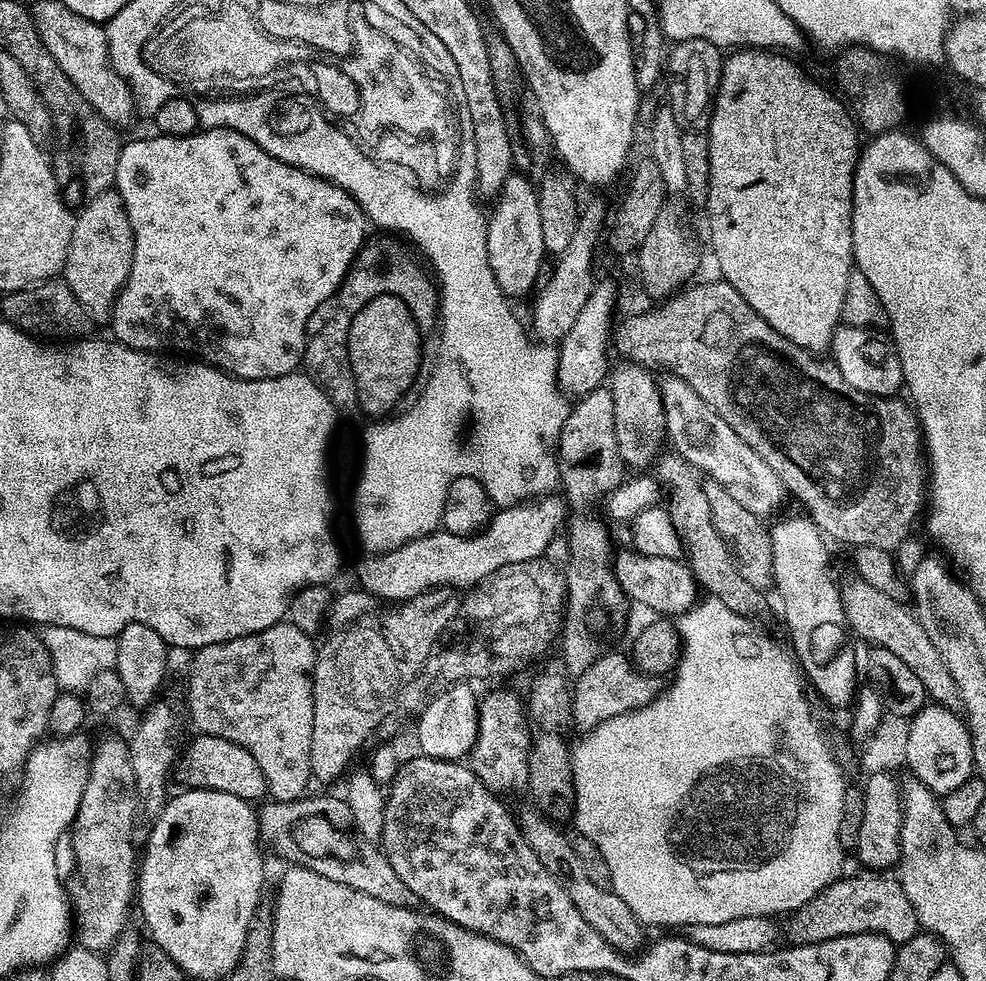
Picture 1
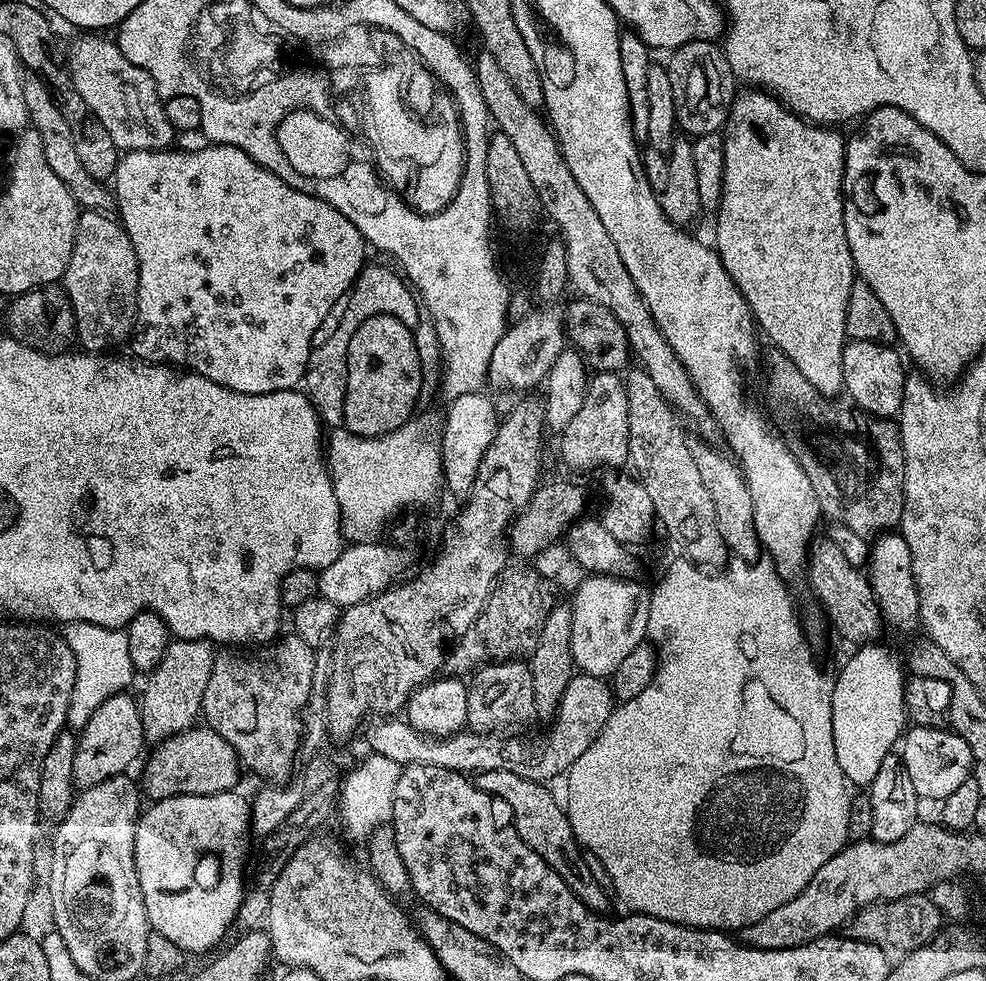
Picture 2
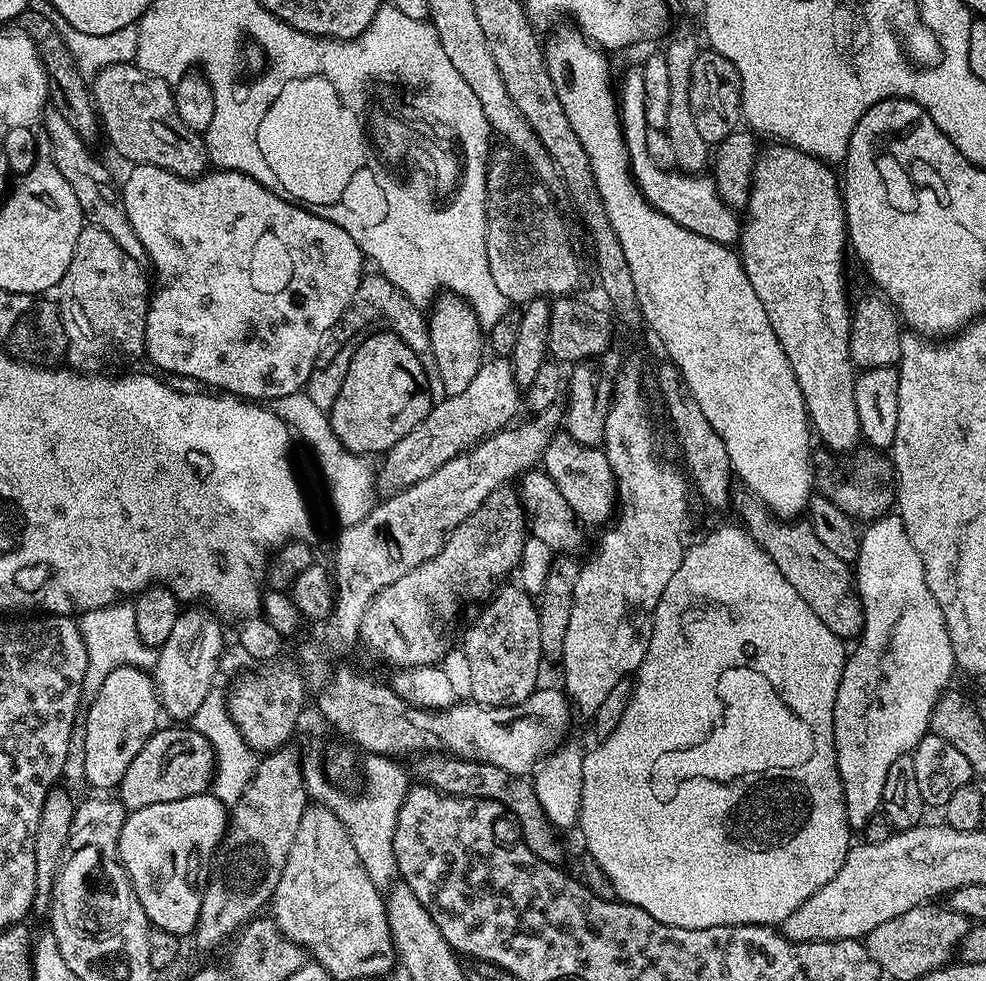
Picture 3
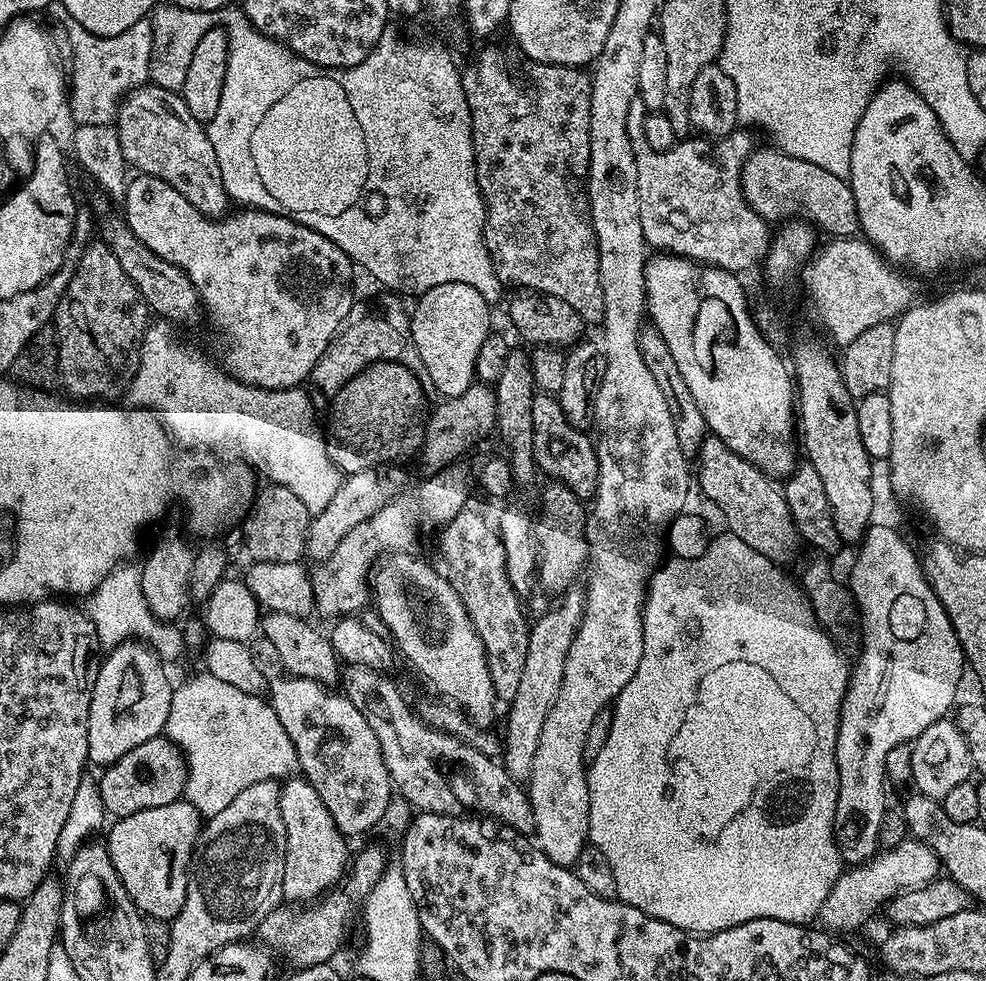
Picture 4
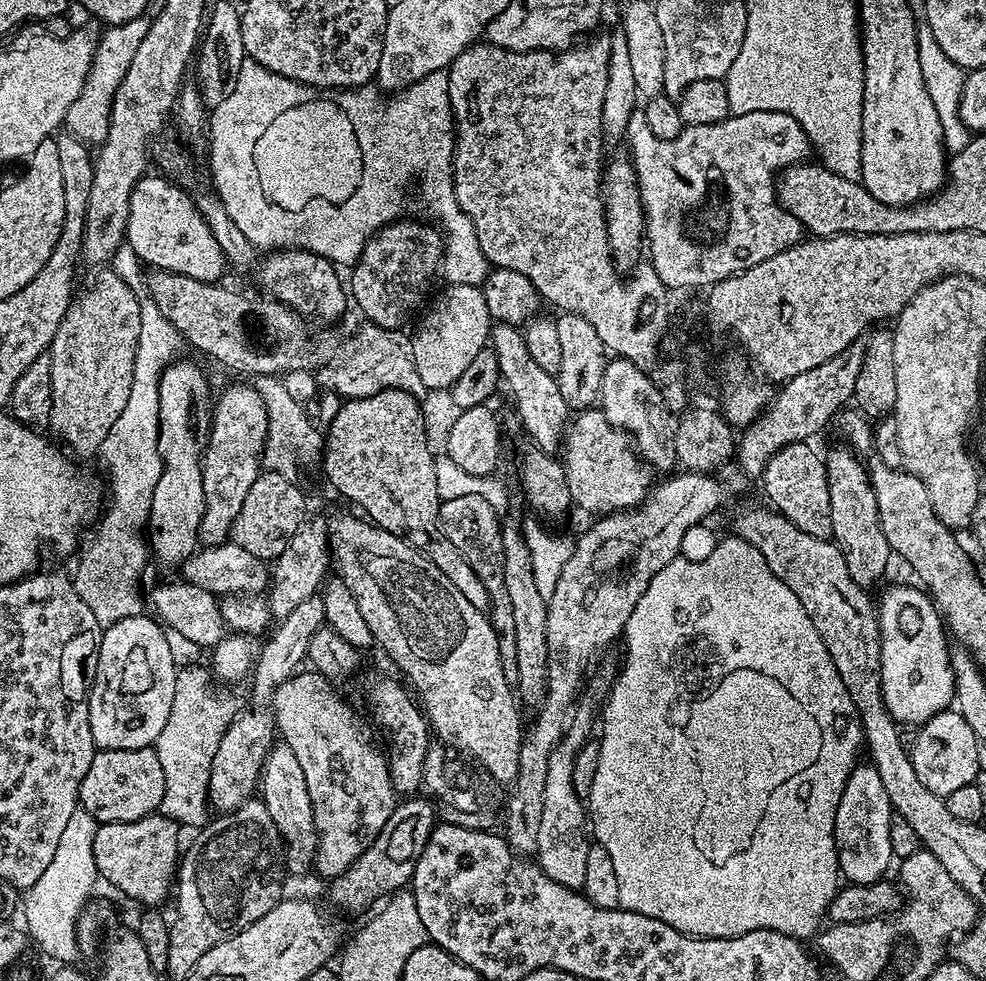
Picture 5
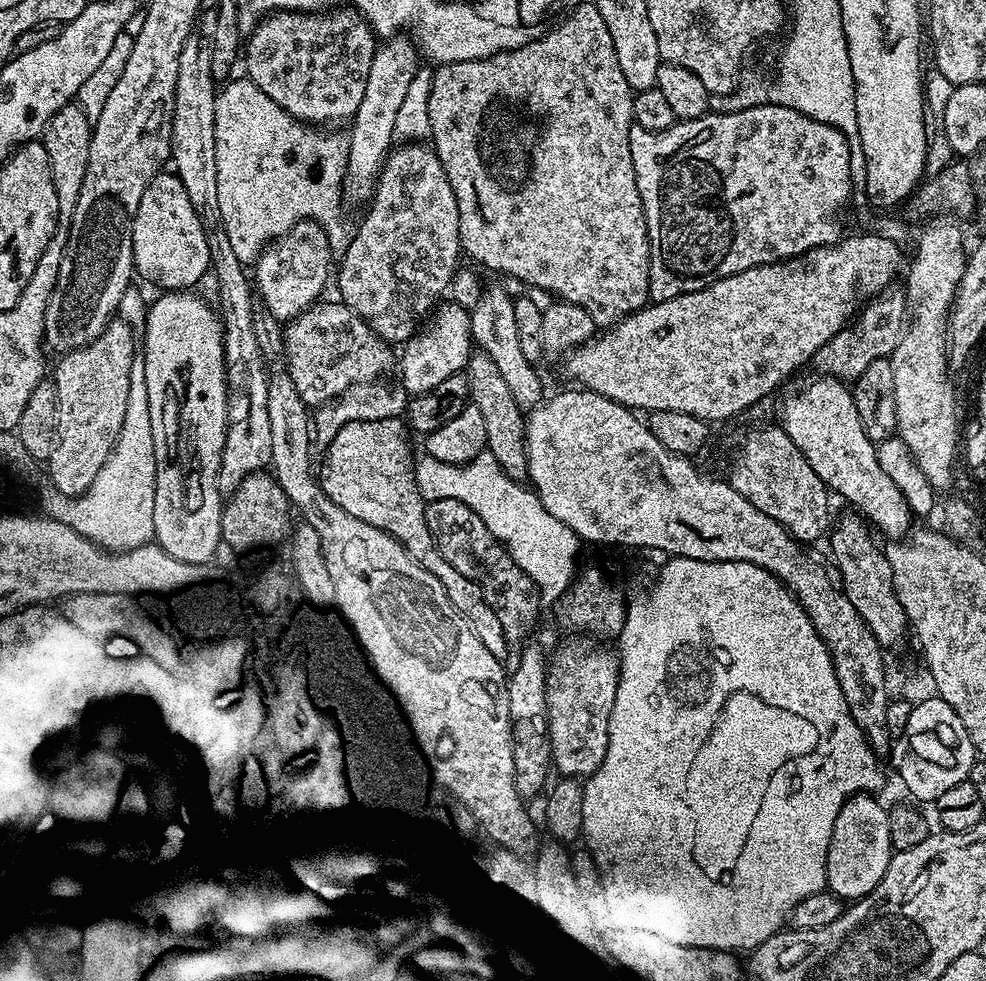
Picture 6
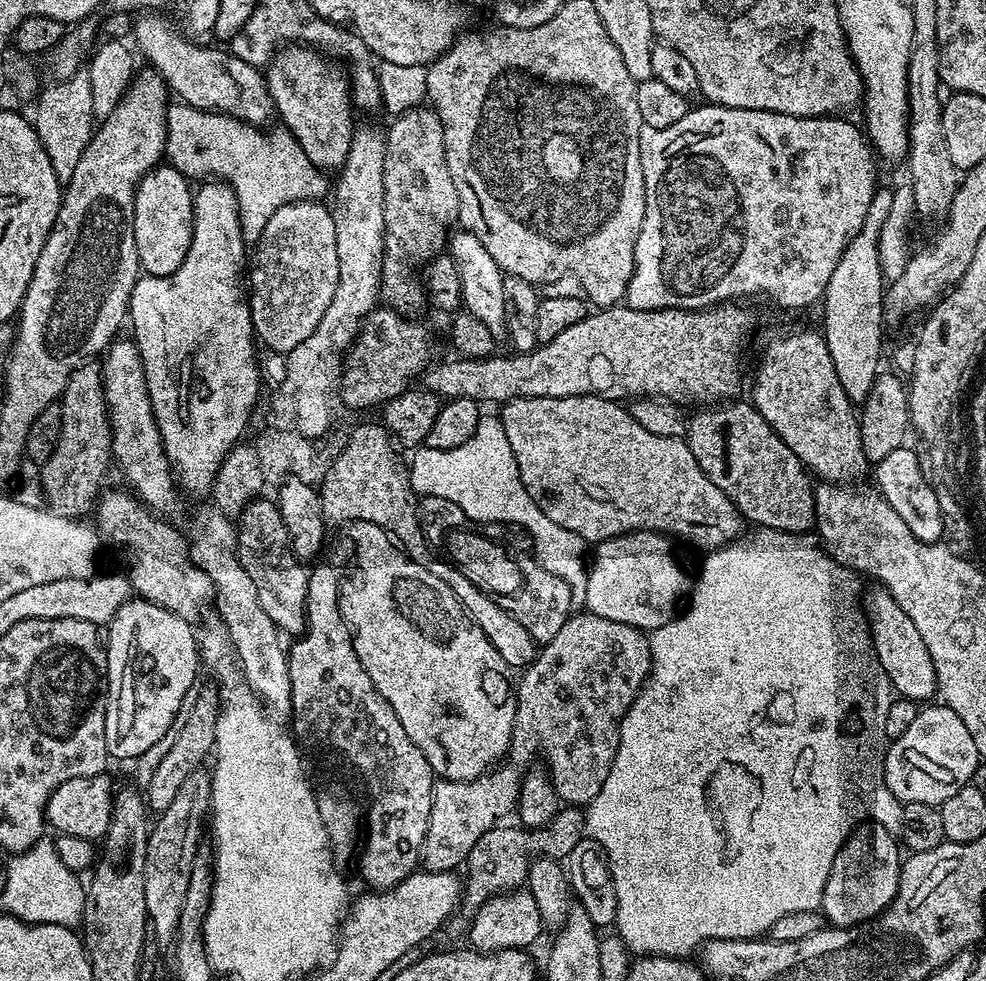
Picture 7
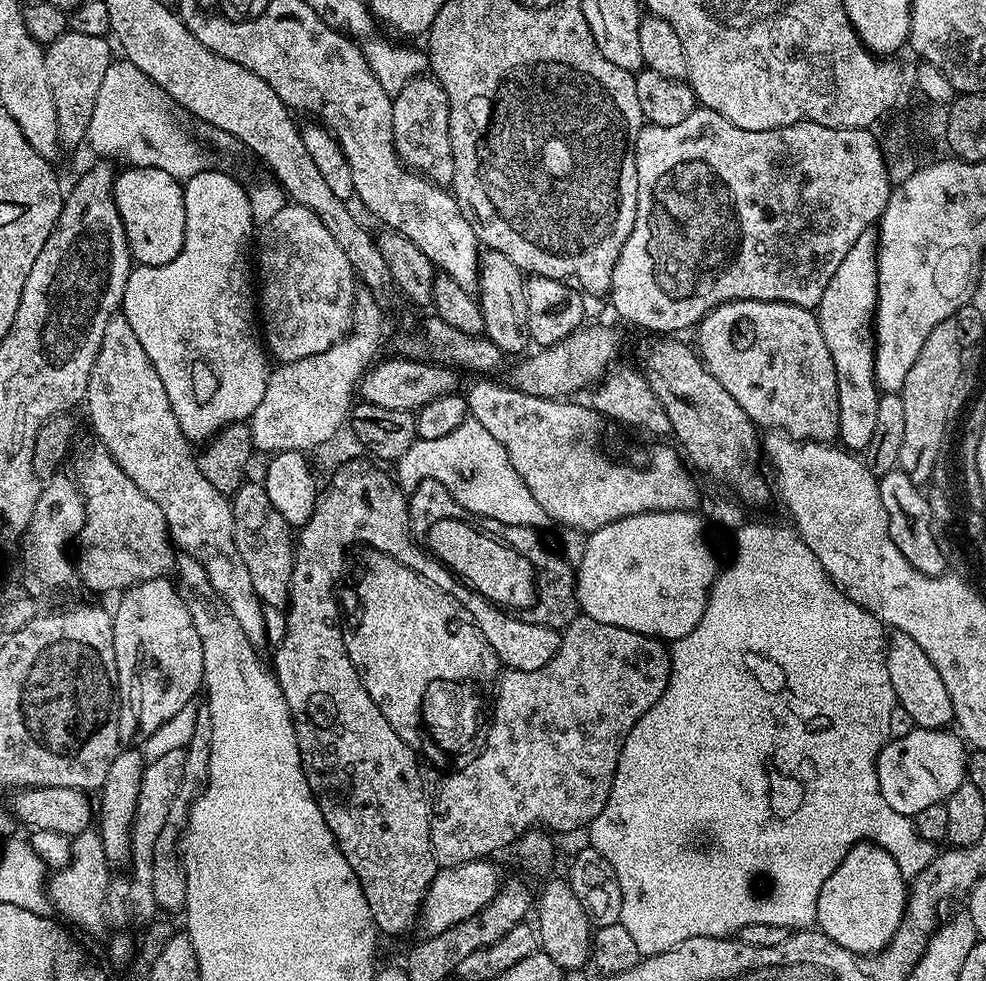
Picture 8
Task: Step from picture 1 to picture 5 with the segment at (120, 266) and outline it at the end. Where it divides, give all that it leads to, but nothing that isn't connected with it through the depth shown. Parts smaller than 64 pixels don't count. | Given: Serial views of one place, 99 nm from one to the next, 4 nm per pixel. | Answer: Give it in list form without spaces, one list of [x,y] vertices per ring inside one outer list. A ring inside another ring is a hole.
[[[104,266],[93,272],[96,273],[93,274],[92,281],[84,289],[81,290],[80,288],[73,295],[72,302],[62,318],[61,325],[58,326],[58,330],[53,336],[50,351],[47,353],[50,358],[50,390],[52,391],[52,419],[50,421],[50,428],[53,428],[61,436],[59,439],[69,449],[72,447],[80,456],[88,456],[91,452],[92,455],[99,453],[106,434],[110,434],[110,426],[114,426],[118,414],[122,414],[123,408],[126,407],[126,402],[130,398],[130,382],[134,382],[134,354],[138,354],[138,333],[142,331],[142,310],[140,309],[138,298],[130,290],[130,286],[126,286],[126,282],[122,282],[122,278],[118,278],[118,274],[114,274],[111,267]]]

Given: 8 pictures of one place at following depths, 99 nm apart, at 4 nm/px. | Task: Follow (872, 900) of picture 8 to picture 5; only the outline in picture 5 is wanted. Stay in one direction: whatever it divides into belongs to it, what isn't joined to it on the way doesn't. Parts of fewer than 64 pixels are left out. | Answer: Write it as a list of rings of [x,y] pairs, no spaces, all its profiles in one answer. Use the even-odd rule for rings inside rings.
[[[870,762],[857,763],[852,769],[850,778],[846,782],[846,790],[842,790],[842,802],[838,802],[838,814],[834,814],[834,842],[836,843],[836,857],[838,858],[838,866],[840,867],[840,875],[847,883],[850,884],[873,884],[874,881],[881,879],[885,875],[884,872],[888,868],[888,863],[893,863],[894,857],[890,846],[890,824],[893,814],[892,803],[890,798],[886,798],[886,790],[882,786],[882,778],[878,778],[878,770]]]

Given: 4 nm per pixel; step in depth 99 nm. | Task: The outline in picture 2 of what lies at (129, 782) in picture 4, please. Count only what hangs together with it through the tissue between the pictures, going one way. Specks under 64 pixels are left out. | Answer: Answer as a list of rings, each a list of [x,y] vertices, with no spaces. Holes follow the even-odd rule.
[[[193,726],[168,740],[159,741],[155,748],[156,753],[148,760],[148,773],[144,776],[144,784],[142,780],[143,791],[147,795],[149,792],[153,801],[165,800],[171,796],[205,796],[206,794],[231,792],[240,780],[242,765],[234,746],[230,746],[230,742],[226,742],[226,738],[222,738],[222,734],[218,734],[213,728]]]

